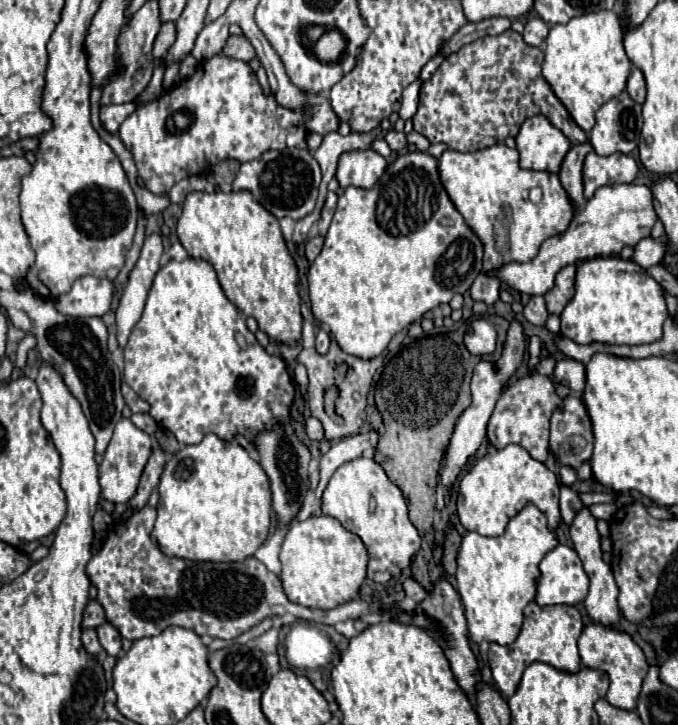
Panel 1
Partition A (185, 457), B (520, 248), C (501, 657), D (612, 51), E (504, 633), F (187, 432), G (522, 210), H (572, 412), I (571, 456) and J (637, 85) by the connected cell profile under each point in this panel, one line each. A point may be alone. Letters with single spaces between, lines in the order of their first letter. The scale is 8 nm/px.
A
B G
C
D
E
F
H I
J

